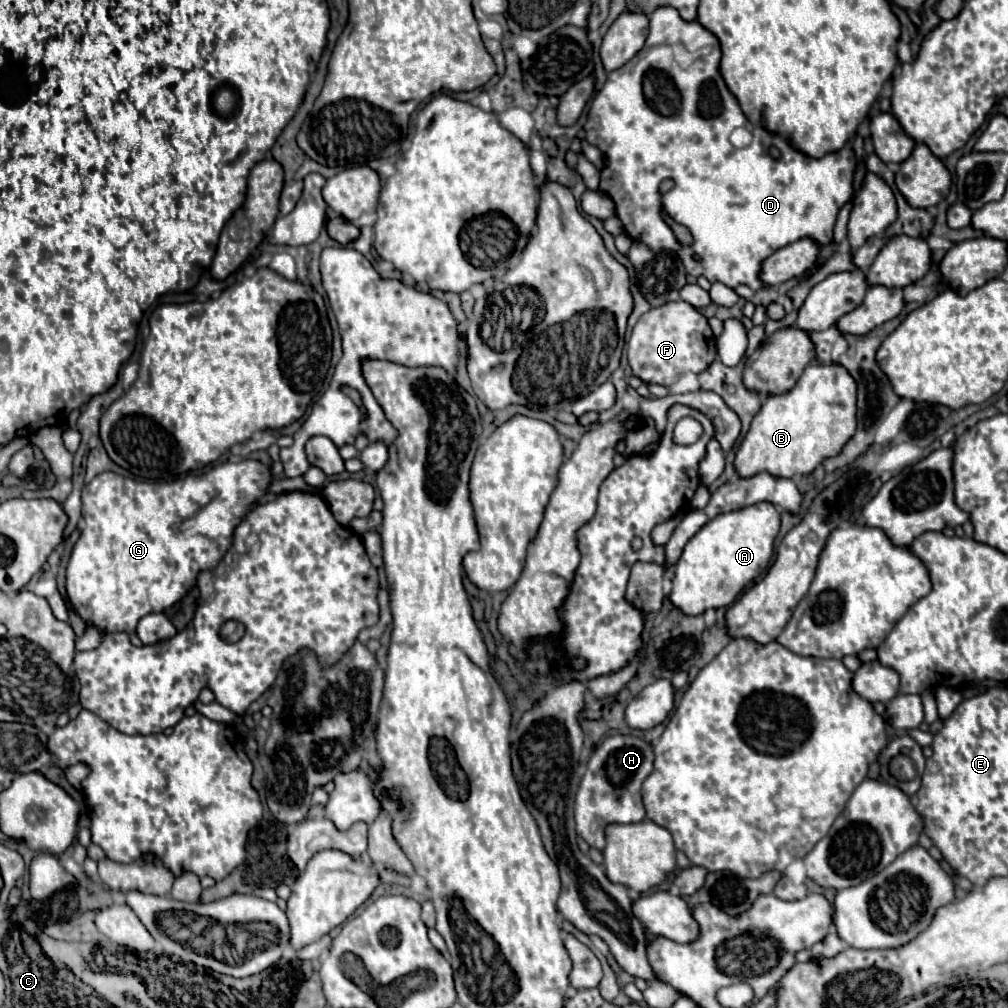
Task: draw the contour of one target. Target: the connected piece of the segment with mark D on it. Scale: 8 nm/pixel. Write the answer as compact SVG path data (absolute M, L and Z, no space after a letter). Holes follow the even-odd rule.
M656 7L650 13L650 33L644 49L626 65L608 73L606 83L590 103L584 131L588 143L596 145L606 157L600 191L616 203L616 215L626 235L648 245L652 251L676 251L686 271L694 277L704 275L710 283L720 281L730 289L748 285L752 291L758 291L766 287L760 281L762 263L774 251L804 237L812 237L820 245L832 241L836 215L852 197L856 157L850 147L842 147L840 151L814 159L798 151L786 137L752 123L720 75L720 57L722 51L714 33L696 19L684 21L674 7ZM674 43L684 43L688 51L706 45L714 45L714 49L688 69L682 69L674 61ZM738 127L746 127L752 133L748 147L738 149L730 143L730 133ZM664 179L674 179L674 189L660 193ZM662 211L672 221L688 227L692 245L676 245L676 235L664 221ZM694 253L700 255L700 261L694 261Z

